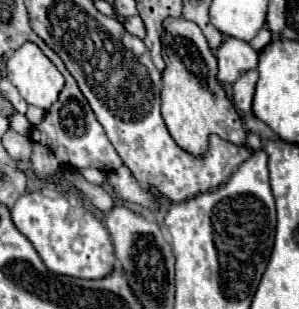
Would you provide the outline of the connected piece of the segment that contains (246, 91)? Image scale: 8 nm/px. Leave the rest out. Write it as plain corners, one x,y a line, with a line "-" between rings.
251,69
245,75
241,75
241,79
237,79
237,83
233,85
233,103
239,111
251,113
251,101
253,101
257,77
259,77
257,71

